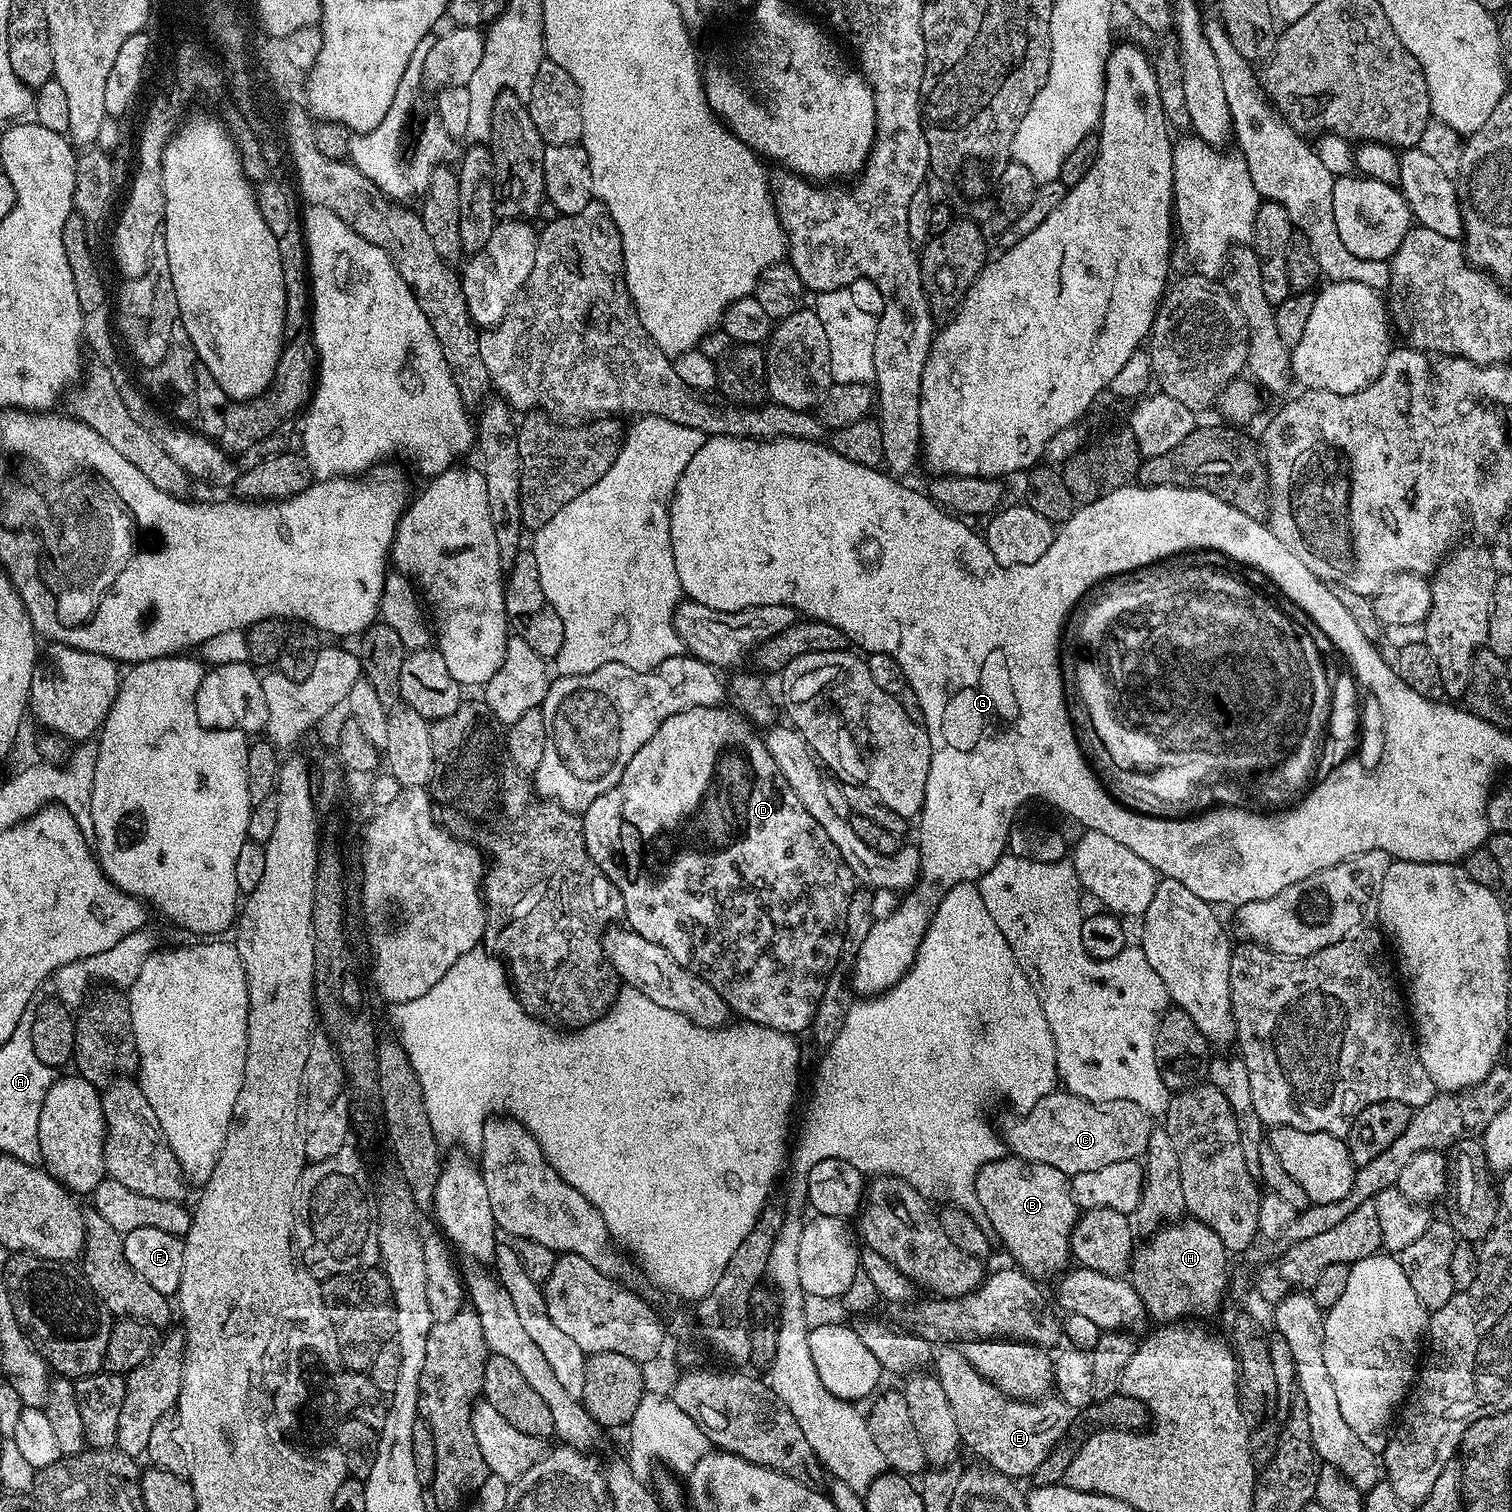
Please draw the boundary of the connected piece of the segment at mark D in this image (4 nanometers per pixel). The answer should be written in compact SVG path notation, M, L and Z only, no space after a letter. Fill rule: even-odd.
M698 706L666 718L662 726L658 726L654 738L650 738L650 742L646 742L646 746L642 746L634 758L630 758L620 781L606 790L606 794L594 798L592 805L584 809L582 819L586 850L602 874L606 874L606 878L622 894L624 916L631 931L662 946L662 950L666 950L666 954L670 954L678 966L690 970L695 976L701 976L706 983L714 986L714 990L718 990L718 994L728 1003L729 1009L735 1015L736 1012L740 1015L737 1017L741 1021L789 1034L807 1033L812 1027L826 982L837 971L840 962L846 910L854 891L854 877L842 854L838 854L834 842L826 838L826 830L814 822L806 806L802 806L794 790L790 790L757 729L739 711L731 710L728 706Z

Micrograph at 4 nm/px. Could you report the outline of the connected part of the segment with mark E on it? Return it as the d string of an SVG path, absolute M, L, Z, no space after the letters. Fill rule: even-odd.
M944 1346L935 1353L934 1374L942 1382L942 1390L950 1401L950 1410L954 1410L954 1422L958 1422L958 1434L960 1443L965 1449L969 1448L976 1456L981 1456L987 1467L994 1468L1003 1476L1013 1478L1031 1477L1032 1473L1042 1466L1042 1458L1054 1450L1054 1446L1066 1434L1066 1430L1072 1425L1074 1409L1065 1400L1049 1394L1039 1400L1014 1400L1011 1396L1004 1395L1002 1390L995 1388L989 1380L982 1378L970 1366L970 1362L963 1351L956 1346Z

